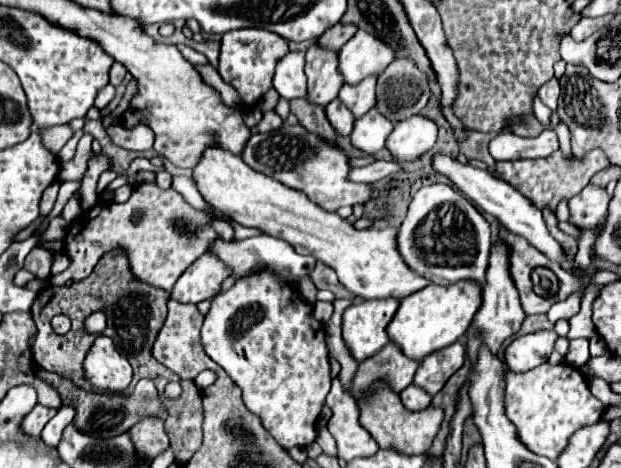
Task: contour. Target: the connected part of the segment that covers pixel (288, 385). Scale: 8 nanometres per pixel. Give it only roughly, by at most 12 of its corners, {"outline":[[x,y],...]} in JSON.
{"outline":[[263,269],[211,301],[201,345],[283,447],[315,441],[325,325]]}

